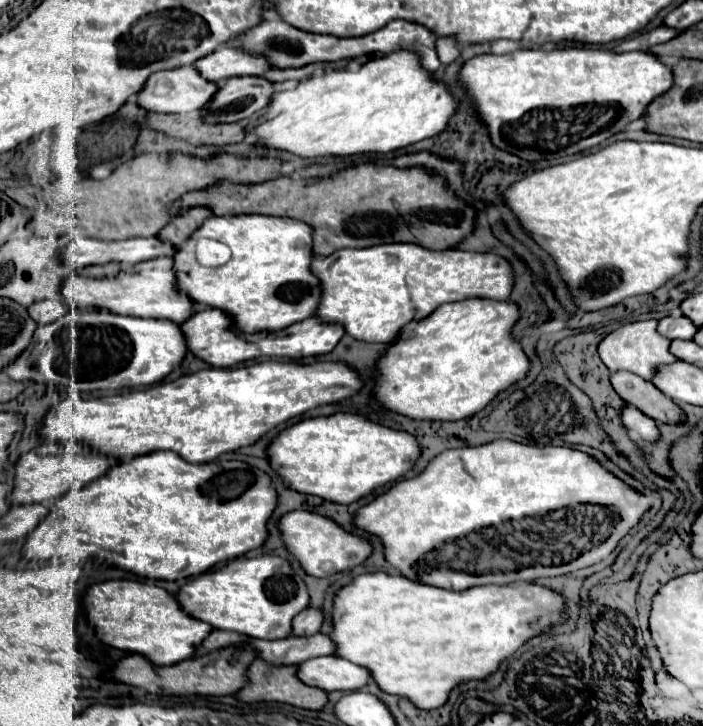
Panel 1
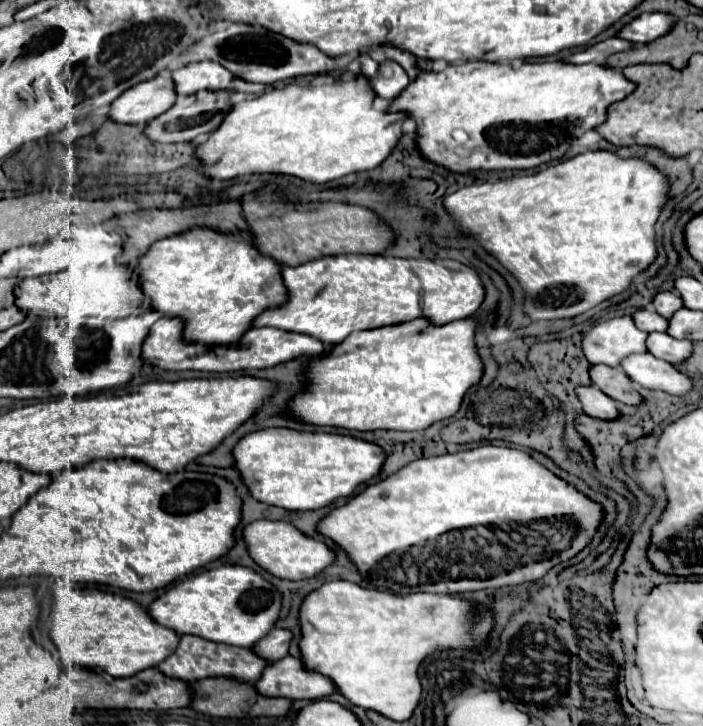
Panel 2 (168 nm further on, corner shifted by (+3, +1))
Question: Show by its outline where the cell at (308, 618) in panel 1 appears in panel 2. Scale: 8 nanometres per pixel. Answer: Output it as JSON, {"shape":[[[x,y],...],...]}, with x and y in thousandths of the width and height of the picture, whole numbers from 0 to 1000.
{"shape":[[[390,865],[387,873],[376,876],[364,890],[364,901],[384,909],[384,912],[393,912],[398,906],[404,906],[410,901],[410,893],[413,893],[413,884],[415,884],[415,871],[407,868],[407,865]]]}

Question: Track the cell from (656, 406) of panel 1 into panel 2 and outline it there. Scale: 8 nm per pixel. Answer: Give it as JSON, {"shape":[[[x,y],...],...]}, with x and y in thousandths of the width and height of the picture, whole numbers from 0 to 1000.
{"shape":[[[851,501],[851,504],[839,507],[839,521],[868,548],[873,548],[885,556],[910,559],[910,554],[913,554],[910,540],[902,534],[902,526],[885,510]]]}

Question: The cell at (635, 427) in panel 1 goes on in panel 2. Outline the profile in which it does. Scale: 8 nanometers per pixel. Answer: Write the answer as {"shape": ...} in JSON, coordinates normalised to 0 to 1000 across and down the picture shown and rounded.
{"shape":[[[828,532],[822,540],[822,548],[828,554],[828,565],[851,579],[871,579],[882,576],[882,565],[871,548],[865,548],[853,534],[848,532]]]}

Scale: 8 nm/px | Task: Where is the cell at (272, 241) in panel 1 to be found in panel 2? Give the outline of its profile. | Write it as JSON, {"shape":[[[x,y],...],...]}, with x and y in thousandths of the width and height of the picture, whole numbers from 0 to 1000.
{"shape":[[[265,317],[262,322],[248,322],[222,333],[208,353],[193,361],[199,377],[199,394],[213,410],[213,421],[222,430],[236,430],[253,438],[262,438],[262,466],[270,471],[287,474],[324,474],[336,471],[347,455],[358,452],[358,444],[387,421],[407,419],[413,405],[401,388],[401,366],[393,366],[384,355],[376,355],[358,339],[358,328],[344,317],[330,322],[307,317]]]}

